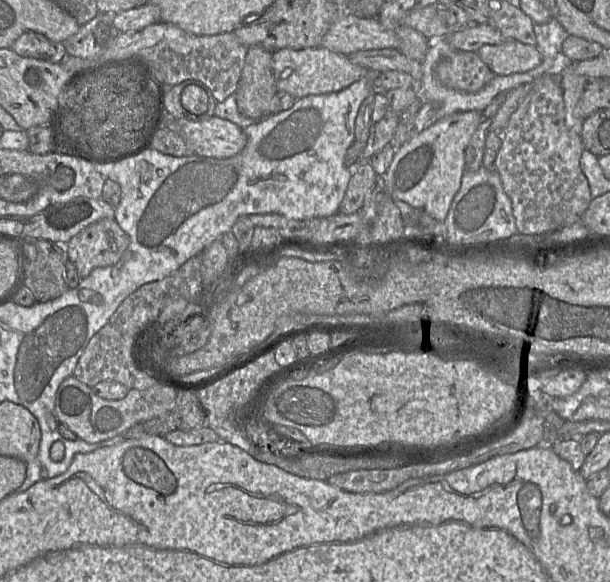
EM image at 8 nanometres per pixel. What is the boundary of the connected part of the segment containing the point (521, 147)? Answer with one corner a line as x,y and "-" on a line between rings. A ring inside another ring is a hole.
553,74
544,75
532,84
534,87
531,85
531,91
511,115
503,131
502,145
493,167
499,173
503,189
511,199
517,232
529,235
549,233
581,220
592,201
588,179
580,167
585,148
581,135
566,127
566,111
560,84

